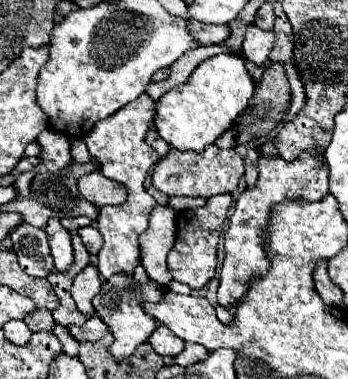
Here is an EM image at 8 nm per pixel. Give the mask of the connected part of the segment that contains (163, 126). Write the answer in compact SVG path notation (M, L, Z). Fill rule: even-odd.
M214 55L202 61L186 83L170 89L156 101L154 125L158 135L178 151L202 151L214 143L246 109L254 93L252 77L240 55Z

